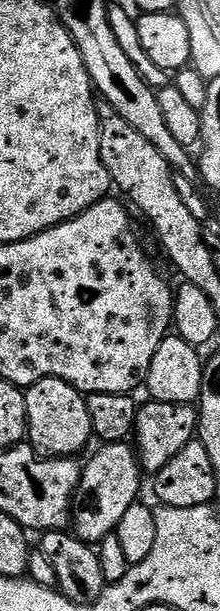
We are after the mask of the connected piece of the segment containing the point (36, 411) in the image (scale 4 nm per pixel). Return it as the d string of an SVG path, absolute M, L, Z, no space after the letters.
M46 378L26 387L26 441L43 458L75 458L93 442L85 395L60 378Z

